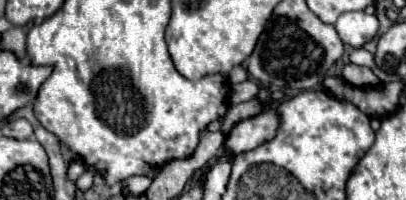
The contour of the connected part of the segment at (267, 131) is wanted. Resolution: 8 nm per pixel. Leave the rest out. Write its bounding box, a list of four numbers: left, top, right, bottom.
[225,110,279,156]

